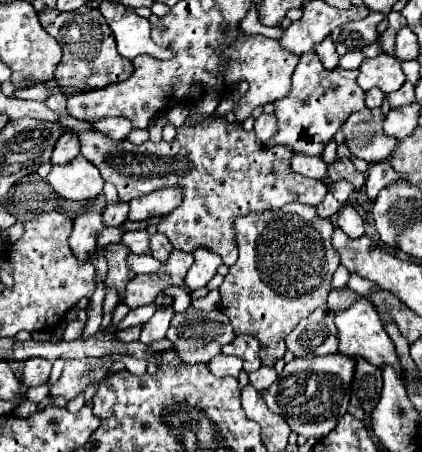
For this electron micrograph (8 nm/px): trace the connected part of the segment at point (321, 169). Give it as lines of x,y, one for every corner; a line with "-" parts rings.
293,154
291,158
291,170
295,174
301,174
305,178
313,178
319,180
321,184
327,186
327,190
331,190
333,182
327,180
327,166
319,156
305,156
305,154

